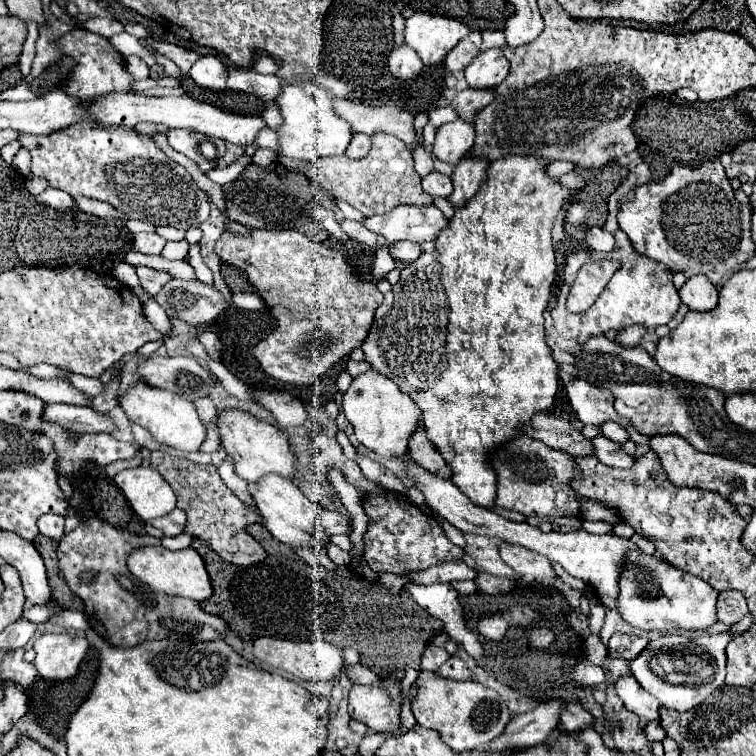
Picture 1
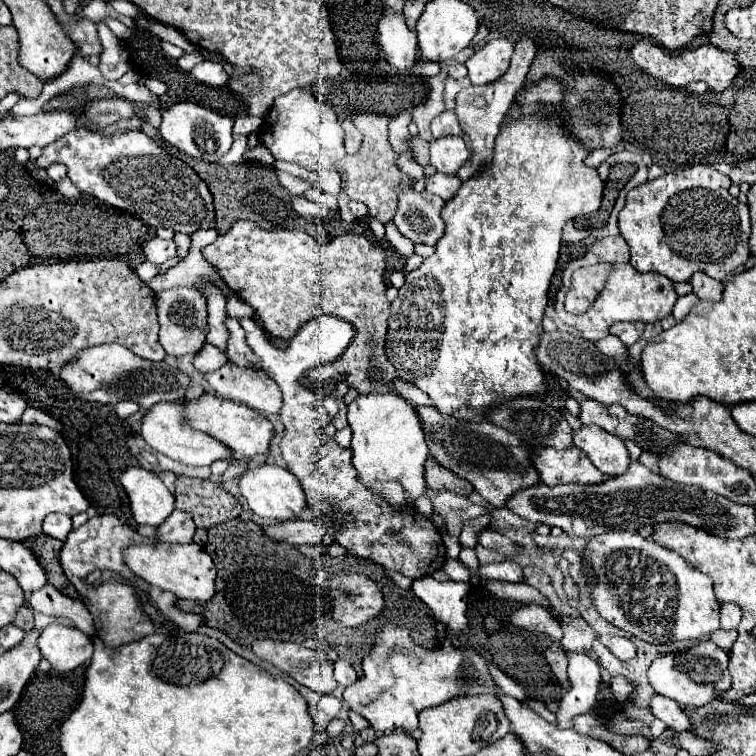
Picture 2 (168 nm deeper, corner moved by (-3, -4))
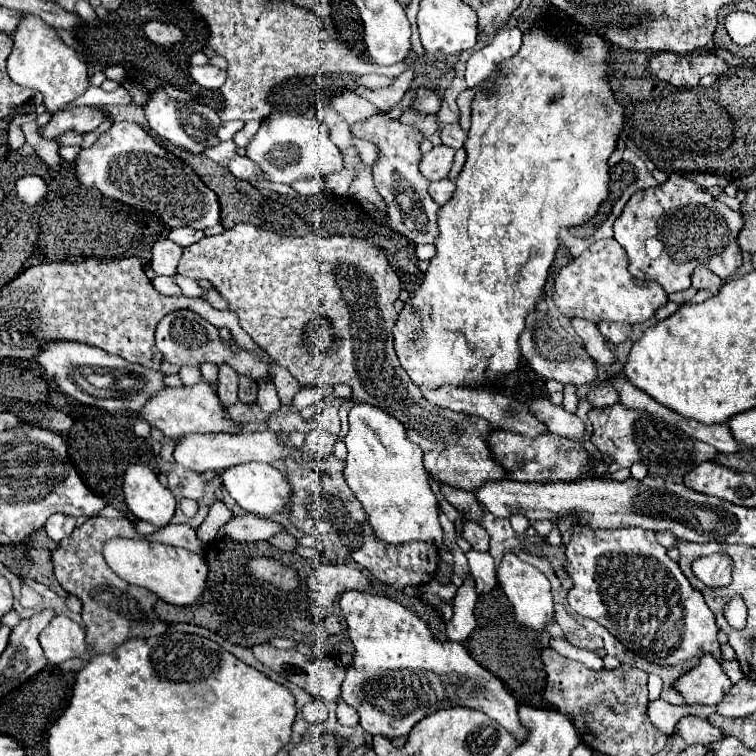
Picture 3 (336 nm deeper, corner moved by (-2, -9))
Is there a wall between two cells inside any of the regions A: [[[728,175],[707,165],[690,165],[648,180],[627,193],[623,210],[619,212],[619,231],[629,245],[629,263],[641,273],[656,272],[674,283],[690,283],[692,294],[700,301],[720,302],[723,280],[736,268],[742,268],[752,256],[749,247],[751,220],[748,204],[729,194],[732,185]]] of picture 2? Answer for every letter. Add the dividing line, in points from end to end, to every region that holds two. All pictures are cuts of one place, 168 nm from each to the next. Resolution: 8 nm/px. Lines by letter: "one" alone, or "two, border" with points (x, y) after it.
A: two, border (690, 282), (690, 278), (697, 271), (703, 271), (722, 283)

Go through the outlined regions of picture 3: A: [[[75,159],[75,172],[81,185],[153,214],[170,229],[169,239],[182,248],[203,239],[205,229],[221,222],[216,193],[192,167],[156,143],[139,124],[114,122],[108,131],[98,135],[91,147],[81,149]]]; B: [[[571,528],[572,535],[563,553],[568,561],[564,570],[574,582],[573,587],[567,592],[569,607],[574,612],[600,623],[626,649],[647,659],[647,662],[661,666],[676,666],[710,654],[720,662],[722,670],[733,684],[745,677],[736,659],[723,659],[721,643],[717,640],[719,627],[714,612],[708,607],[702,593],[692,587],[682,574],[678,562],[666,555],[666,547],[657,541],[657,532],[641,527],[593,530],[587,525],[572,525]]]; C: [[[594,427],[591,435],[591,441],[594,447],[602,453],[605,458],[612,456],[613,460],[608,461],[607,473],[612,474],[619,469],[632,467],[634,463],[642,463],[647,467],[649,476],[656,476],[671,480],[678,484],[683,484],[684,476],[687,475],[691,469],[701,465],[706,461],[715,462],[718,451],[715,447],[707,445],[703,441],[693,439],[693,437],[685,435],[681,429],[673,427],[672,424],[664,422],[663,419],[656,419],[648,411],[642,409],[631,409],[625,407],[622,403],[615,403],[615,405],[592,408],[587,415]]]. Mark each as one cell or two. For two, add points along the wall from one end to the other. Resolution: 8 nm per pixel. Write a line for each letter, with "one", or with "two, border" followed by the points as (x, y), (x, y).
A: two, border (170, 229), (187, 225), (203, 230)
B: one
C: one

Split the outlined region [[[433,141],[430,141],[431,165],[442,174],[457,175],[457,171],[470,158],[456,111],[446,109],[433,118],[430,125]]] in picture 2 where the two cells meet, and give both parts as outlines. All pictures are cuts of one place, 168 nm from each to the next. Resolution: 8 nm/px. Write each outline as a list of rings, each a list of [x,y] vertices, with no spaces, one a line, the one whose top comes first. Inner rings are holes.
[[[450,109],[444,110],[444,112],[441,112],[441,114],[433,118],[430,130],[434,139],[444,136],[462,135],[462,128],[461,125],[459,125],[456,111]]]
[[[462,135],[444,136],[430,141],[430,144],[430,164],[437,169],[437,172],[441,172],[442,174],[457,175],[457,171],[462,168],[470,158],[468,146],[466,146]]]

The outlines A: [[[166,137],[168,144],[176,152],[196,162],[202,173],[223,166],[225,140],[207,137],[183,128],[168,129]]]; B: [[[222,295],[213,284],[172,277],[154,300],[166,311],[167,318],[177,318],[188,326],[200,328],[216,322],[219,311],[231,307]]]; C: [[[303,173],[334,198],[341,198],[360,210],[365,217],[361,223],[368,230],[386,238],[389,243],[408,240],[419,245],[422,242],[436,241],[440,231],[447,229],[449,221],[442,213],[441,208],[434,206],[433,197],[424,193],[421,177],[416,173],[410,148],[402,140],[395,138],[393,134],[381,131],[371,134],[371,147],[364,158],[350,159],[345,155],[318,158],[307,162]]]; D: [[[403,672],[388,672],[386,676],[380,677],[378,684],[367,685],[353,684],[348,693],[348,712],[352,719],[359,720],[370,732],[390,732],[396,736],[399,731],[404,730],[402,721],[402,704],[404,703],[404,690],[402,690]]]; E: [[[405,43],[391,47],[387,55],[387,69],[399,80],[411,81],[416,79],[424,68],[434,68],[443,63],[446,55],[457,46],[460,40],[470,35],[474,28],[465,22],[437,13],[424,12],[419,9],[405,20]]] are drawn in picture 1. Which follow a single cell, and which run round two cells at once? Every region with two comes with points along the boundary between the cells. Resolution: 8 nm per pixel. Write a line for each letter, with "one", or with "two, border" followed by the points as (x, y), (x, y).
A: one
B: one
C: two, border (432, 205), (401, 203), (383, 213), (365, 217)
D: one
E: two, border (405, 43), (417, 54), (424, 67)

